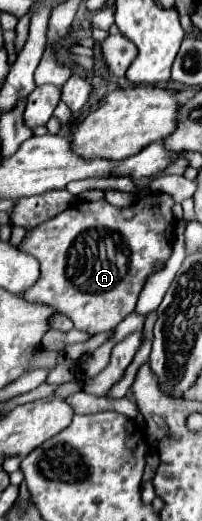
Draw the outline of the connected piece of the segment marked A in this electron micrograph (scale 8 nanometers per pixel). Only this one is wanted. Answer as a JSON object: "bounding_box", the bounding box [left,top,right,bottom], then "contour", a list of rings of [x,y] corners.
{"bounding_box":[20,193,174,333],"contour":[[[152,193],[138,199],[130,207],[116,207],[108,201],[76,201],[74,207],[58,213],[56,217],[40,223],[32,229],[20,251],[32,255],[40,263],[40,279],[32,285],[22,297],[50,307],[58,307],[62,315],[68,315],[74,321],[74,327],[86,333],[104,333],[114,329],[126,315],[136,307],[138,295],[152,271],[156,261],[168,261],[172,255],[172,235],[174,235],[174,199],[168,193]]]}

